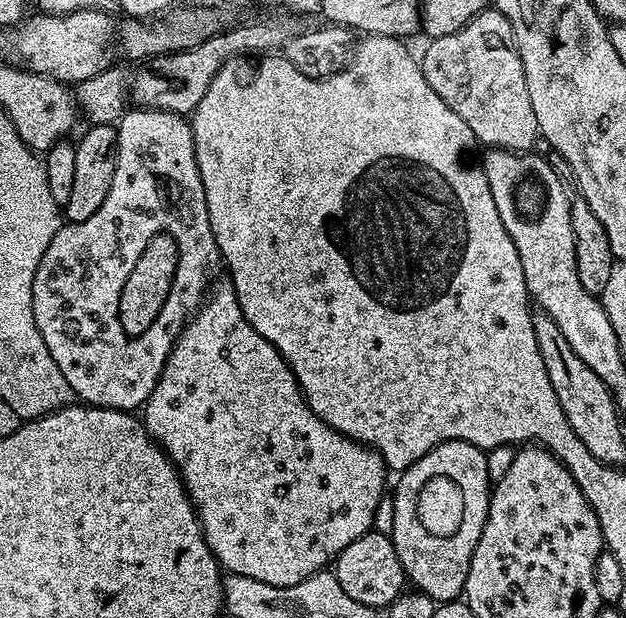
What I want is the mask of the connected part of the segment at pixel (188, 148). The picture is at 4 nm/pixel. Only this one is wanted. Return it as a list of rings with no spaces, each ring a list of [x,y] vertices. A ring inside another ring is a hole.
[[[129,108],[122,114],[116,123],[115,177],[111,179],[111,189],[108,190],[103,204],[99,204],[99,212],[87,216],[87,220],[82,222],[66,221],[61,225],[51,244],[47,244],[47,252],[43,252],[43,260],[39,260],[39,268],[35,268],[35,280],[31,284],[31,308],[35,312],[35,324],[43,336],[43,344],[47,344],[47,352],[51,352],[55,364],[59,364],[59,372],[63,372],[67,384],[71,384],[74,399],[80,400],[86,406],[102,406],[130,412],[140,411],[144,407],[151,392],[155,392],[155,384],[159,384],[159,376],[173,343],[191,318],[179,312],[179,298],[187,290],[179,288],[181,280],[187,278],[193,294],[191,298],[200,307],[210,281],[209,266],[216,262],[218,265],[219,262],[217,246],[211,232],[211,220],[207,216],[207,196],[203,196],[203,180],[195,164],[193,127],[172,109],[155,109]],[[158,234],[160,238],[169,238],[175,250],[181,250],[181,260],[187,260],[181,264],[181,272],[189,268],[193,270],[193,276],[189,278],[185,274],[179,274],[177,286],[169,290],[167,298],[157,308],[159,318],[153,320],[153,328],[145,326],[131,332],[125,328],[121,318],[121,302],[127,286],[127,276],[135,270],[135,264],[141,260],[147,248],[154,247]]]

